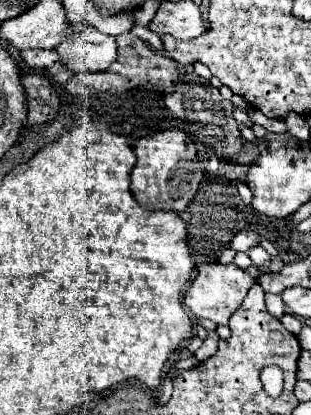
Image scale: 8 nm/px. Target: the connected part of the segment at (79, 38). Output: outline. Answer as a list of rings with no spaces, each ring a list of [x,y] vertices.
[[[71,25],[73,33],[69,39],[65,39],[57,53],[61,57],[61,63],[75,71],[75,73],[87,73],[87,71],[107,71],[109,65],[117,59],[117,45],[115,37],[105,35],[97,31],[93,25]]]

